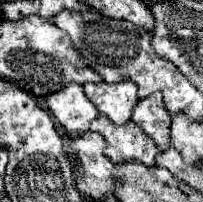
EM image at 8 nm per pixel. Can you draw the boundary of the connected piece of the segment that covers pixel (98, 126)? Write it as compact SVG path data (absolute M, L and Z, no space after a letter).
M104 115L92 121L92 131L104 135L108 147L108 157L114 163L144 163L148 167L156 165L156 155L160 153L156 145L136 127L136 123L128 121L126 125L114 127L114 123L108 123Z

